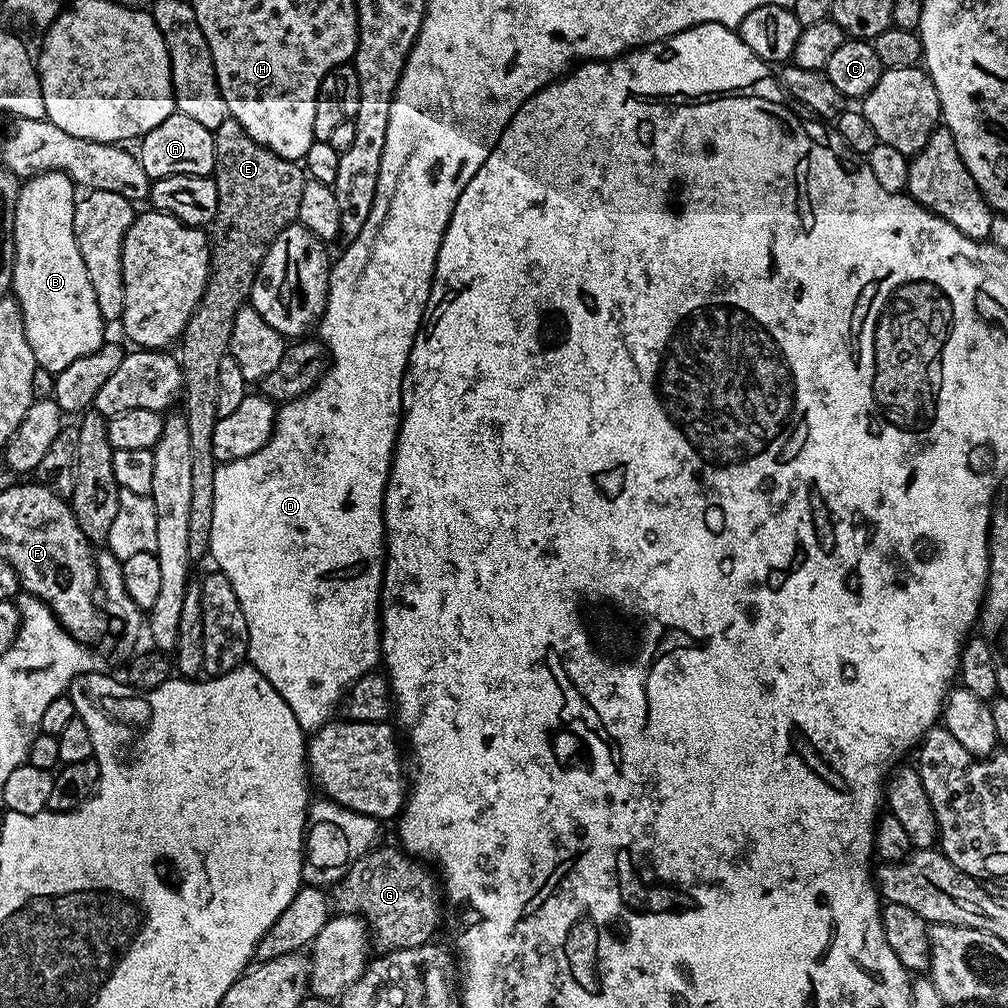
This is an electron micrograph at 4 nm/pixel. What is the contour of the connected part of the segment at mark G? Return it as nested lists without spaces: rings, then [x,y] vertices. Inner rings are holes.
[[[377,846],[367,852],[360,860],[349,864],[340,879],[335,881],[331,889],[330,899],[335,911],[340,914],[363,917],[371,935],[381,944],[381,949],[413,948],[429,943],[440,924],[440,904],[442,905],[442,884],[434,875],[433,869],[417,857],[408,855],[399,847],[383,848]]]

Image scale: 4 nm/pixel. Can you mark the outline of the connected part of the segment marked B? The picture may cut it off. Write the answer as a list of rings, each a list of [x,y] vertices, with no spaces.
[[[43,172],[27,177],[21,183],[18,202],[14,210],[14,274],[12,275],[11,295],[20,304],[26,342],[34,354],[39,367],[53,374],[66,370],[70,362],[98,350],[105,343],[106,323],[98,310],[97,299],[86,265],[79,253],[74,234],[74,212],[78,201],[77,185],[72,183],[64,172]]]

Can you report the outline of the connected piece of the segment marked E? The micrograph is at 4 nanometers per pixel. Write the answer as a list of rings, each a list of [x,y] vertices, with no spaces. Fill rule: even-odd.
[[[231,118],[222,122],[214,130],[216,145],[216,171],[214,179],[218,186],[218,214],[210,225],[210,243],[212,245],[212,267],[208,274],[208,285],[192,312],[190,322],[184,327],[184,334],[178,341],[178,359],[184,375],[182,389],[182,414],[190,430],[190,466],[192,467],[192,489],[190,489],[190,552],[200,558],[208,552],[210,526],[214,526],[214,474],[218,461],[214,458],[214,426],[220,419],[218,414],[218,369],[222,358],[229,355],[230,334],[234,331],[234,314],[249,303],[252,287],[260,269],[260,263],[266,258],[274,238],[286,226],[297,223],[298,205],[302,203],[302,186],[306,172],[297,161],[287,160],[274,154],[266,146],[254,142],[246,130]]]

